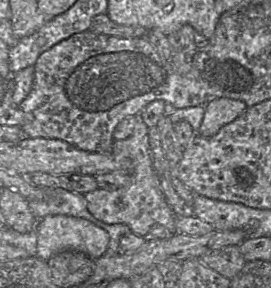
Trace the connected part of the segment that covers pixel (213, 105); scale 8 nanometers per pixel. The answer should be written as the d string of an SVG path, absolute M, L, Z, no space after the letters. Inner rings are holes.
M217 98L205 105L205 114L198 134L215 135L223 126L234 121L249 108L244 102L231 98Z

